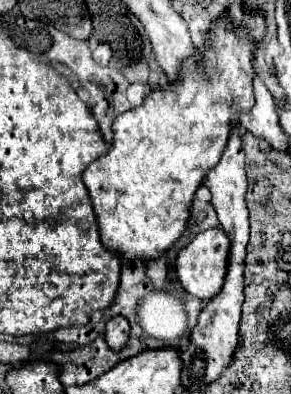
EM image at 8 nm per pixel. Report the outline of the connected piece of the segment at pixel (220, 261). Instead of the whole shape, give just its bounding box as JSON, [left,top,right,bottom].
[177,227,231,301]

